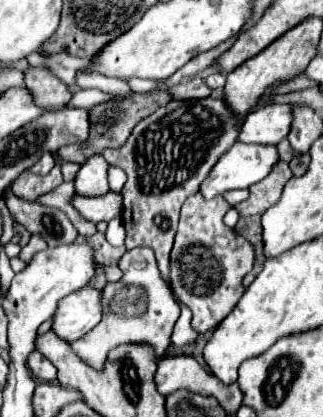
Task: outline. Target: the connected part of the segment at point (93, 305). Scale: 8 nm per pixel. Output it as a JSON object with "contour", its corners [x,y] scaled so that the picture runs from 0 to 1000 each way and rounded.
{"contour":[[[260,688],[198,712],[167,751],[161,794],[198,818],[223,823],[260,808],[316,760],[310,698]]]}

